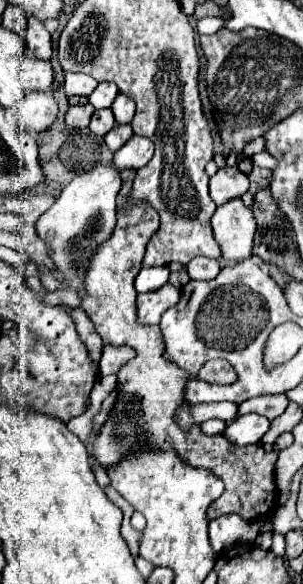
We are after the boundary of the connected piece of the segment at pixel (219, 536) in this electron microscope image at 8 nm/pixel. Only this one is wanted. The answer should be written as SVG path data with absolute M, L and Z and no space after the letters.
M222 515L222 517L214 519L214 521L210 521L210 525L208 525L208 527L210 527L210 545L212 545L214 553L222 553L224 549L234 547L234 545L238 545L238 543L254 543L256 537L260 535L262 525L264 525L266 521L270 521L270 519L272 519L272 517L268 517L268 519L258 519L258 521L246 521L246 519L238 517L238 515Z

